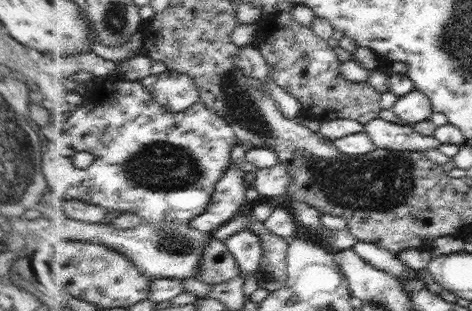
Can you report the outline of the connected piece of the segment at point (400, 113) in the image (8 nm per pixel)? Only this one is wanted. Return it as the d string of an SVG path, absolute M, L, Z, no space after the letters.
M416 89L415 92L400 98L393 112L407 124L416 126L418 123L431 120L435 108L431 98L428 98L421 90Z

